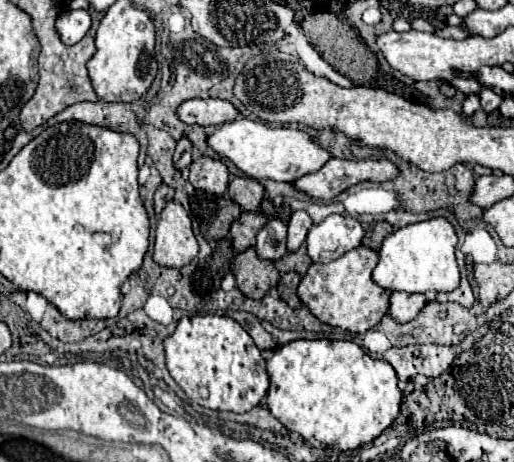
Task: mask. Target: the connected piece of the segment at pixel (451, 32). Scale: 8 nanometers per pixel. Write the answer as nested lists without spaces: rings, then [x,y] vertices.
[[[457,26],[439,28],[439,30],[435,30],[435,34],[441,36],[441,38],[453,38],[453,40],[461,40],[461,38],[467,38],[467,36],[469,36],[465,30],[461,30],[461,28],[457,28]]]

